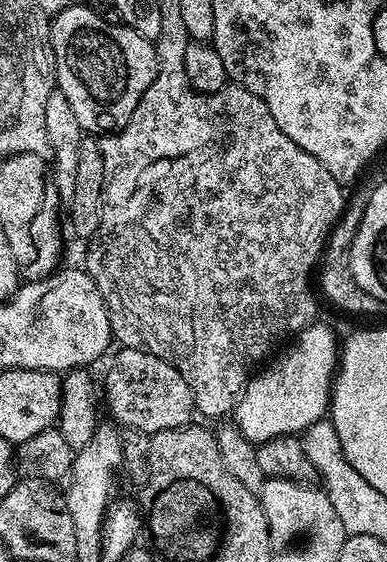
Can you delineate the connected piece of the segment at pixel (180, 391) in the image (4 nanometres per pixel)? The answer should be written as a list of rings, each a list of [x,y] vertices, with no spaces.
[[[118,347],[112,353],[113,361],[105,372],[103,400],[109,403],[109,412],[121,428],[134,428],[146,434],[182,428],[195,416],[191,386],[183,382],[183,374],[163,358],[134,348]]]

